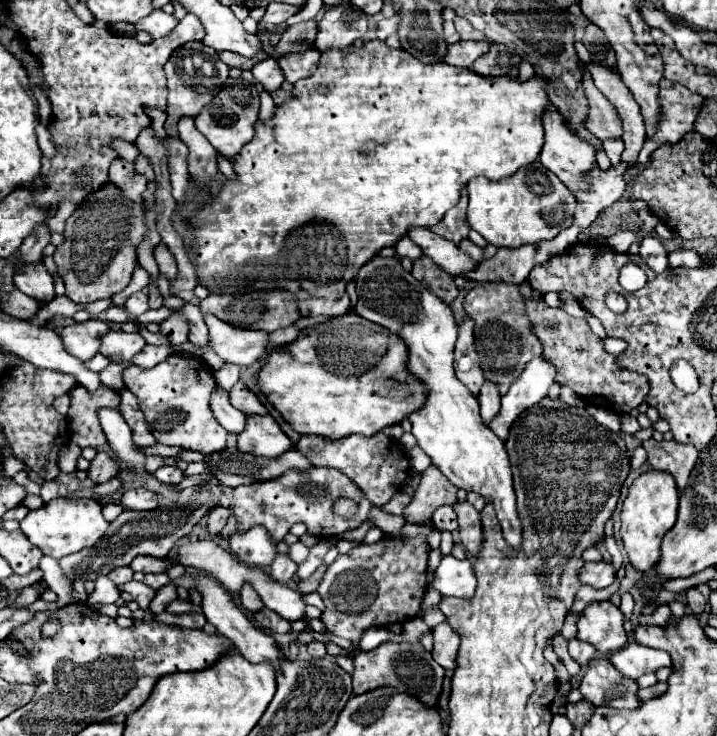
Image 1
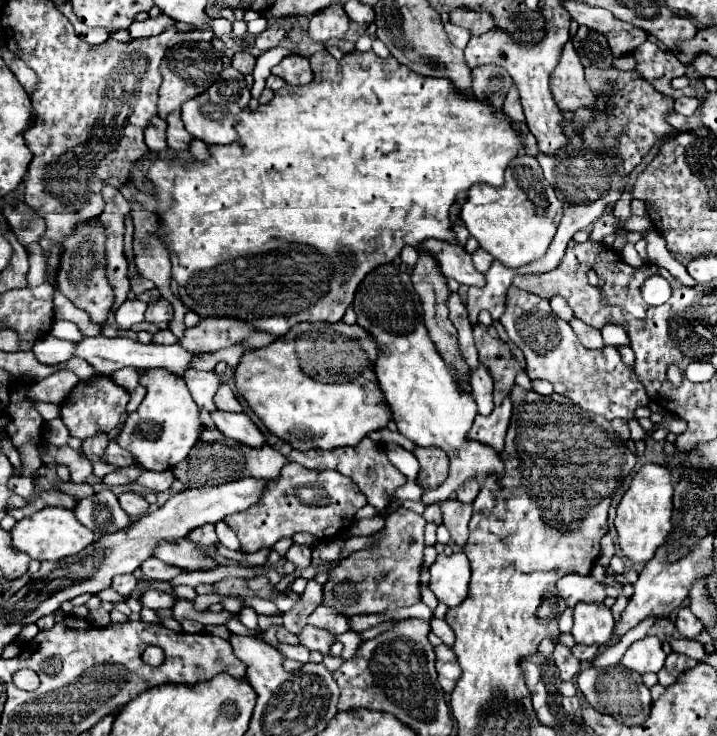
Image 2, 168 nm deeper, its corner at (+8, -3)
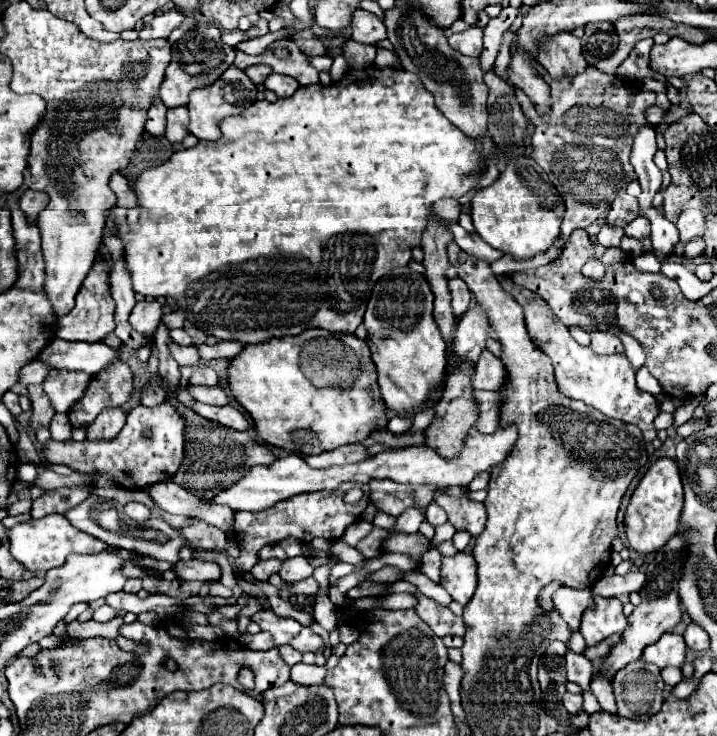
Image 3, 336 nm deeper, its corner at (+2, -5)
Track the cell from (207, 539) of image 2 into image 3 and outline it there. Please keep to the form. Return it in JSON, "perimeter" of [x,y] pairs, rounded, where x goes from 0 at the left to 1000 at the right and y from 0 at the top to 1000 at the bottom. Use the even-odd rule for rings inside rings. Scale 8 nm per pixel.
{"perimeter":[[[259,707],[251,720],[265,745],[304,747],[304,750],[310,750],[315,745],[315,726],[282,707]]]}

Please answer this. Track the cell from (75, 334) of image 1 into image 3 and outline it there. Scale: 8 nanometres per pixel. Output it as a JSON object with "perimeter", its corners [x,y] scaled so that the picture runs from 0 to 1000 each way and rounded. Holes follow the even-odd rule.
{"perimeter":[[[45,489],[45,492],[39,492],[28,503],[28,519],[33,524],[39,524],[39,522],[56,522],[56,519],[61,519],[61,514],[64,514],[67,505],[70,505],[70,500],[59,489]]]}

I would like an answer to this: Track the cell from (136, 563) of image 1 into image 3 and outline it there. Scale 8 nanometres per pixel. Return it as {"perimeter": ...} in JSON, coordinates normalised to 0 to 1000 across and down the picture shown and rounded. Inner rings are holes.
{"perimeter":[[[251,761],[243,766],[240,777],[248,788],[304,788],[307,769],[301,764],[282,764],[282,761]]]}

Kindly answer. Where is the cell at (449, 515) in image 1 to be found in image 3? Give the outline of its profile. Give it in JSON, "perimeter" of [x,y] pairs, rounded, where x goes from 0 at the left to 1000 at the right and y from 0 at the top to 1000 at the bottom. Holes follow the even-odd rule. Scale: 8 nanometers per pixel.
{"perimeter":[[[603,682],[603,685],[597,685],[597,690],[594,690],[594,707],[597,707],[603,715],[611,715],[611,712],[619,712],[619,709],[625,707],[625,701],[622,701],[622,696],[619,696],[608,682]]]}

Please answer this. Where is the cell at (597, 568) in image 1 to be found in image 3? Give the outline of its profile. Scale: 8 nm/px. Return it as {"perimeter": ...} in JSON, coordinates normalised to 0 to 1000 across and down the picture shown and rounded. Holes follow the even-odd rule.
{"perimeter":[[[781,796],[773,810],[773,823],[775,829],[787,837],[787,842],[792,848],[809,848],[809,837],[817,826],[826,826],[828,821],[828,810],[820,799],[809,802],[809,799],[792,799],[792,796]]]}

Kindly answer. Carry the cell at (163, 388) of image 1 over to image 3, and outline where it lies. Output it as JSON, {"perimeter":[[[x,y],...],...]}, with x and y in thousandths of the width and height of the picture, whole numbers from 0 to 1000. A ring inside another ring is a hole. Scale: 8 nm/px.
{"perimeter":[[[226,546],[209,557],[181,557],[176,565],[173,582],[159,598],[151,598],[151,601],[70,598],[59,609],[59,617],[61,622],[67,622],[70,630],[89,630],[117,644],[131,644],[131,639],[139,644],[151,641],[170,663],[201,663],[218,655],[237,652],[248,641],[257,622],[257,603],[259,603],[257,584],[259,584],[257,565],[237,546]]]}

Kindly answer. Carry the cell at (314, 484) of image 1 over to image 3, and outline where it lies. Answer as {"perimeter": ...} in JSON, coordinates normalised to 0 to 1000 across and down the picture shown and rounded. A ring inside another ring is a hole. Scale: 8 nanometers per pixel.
{"perimeter":[[[499,658],[508,668],[505,679],[497,685],[485,685],[480,682],[480,671],[483,671],[483,660],[471,663],[471,666],[446,666],[446,668],[424,668],[416,674],[407,674],[402,679],[388,682],[379,690],[371,690],[365,696],[329,696],[326,701],[326,720],[329,720],[329,731],[332,731],[332,742],[335,742],[335,755],[329,758],[326,769],[335,777],[346,777],[357,761],[360,761],[360,747],[368,742],[379,742],[388,739],[396,731],[404,731],[402,726],[424,726],[424,731],[418,728],[407,728],[424,739],[435,736],[438,731],[455,731],[460,736],[471,734],[480,720],[502,707],[502,698],[508,696],[508,690],[513,688],[513,671],[516,663],[513,658]]]}

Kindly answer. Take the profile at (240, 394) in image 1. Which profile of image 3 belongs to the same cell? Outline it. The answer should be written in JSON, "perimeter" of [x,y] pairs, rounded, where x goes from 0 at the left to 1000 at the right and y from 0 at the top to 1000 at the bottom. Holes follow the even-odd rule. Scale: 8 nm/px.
{"perimeter":[[[262,524],[265,527],[265,535],[282,546],[282,549],[293,549],[293,552],[318,552],[321,549],[321,541],[318,535],[307,527],[307,524]]]}

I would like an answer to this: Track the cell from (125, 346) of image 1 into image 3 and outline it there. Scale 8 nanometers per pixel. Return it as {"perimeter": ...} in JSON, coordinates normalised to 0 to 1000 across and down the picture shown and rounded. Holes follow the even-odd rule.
{"perimeter":[[[75,459],[53,484],[73,500],[92,500],[92,503],[114,503],[131,511],[151,495],[170,486],[170,478],[153,473],[145,465],[100,465]]]}

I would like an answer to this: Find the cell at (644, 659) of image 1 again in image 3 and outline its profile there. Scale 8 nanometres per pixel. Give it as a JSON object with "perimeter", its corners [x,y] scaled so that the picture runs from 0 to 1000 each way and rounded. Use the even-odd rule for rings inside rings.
{"perimeter":[[[926,861],[915,875],[907,875],[895,886],[895,897],[904,902],[915,902],[918,908],[929,905],[951,905],[957,894],[957,875],[954,867],[946,861]]]}

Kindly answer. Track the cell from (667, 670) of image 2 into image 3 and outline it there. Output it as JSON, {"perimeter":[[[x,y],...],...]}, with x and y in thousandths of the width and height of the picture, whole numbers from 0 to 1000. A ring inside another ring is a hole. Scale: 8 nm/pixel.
{"perimeter":[[[954,918],[954,924],[951,924],[948,929],[943,929],[940,938],[937,938],[937,943],[940,943],[943,948],[960,948],[965,940],[968,940],[968,921],[957,921],[957,918]]]}

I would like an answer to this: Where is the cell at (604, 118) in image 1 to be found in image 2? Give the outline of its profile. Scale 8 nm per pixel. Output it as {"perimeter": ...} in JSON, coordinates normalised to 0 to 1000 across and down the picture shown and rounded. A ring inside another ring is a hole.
{"perimeter":[[[792,54],[775,95],[767,103],[767,122],[781,149],[801,149],[828,141],[828,128],[815,106],[815,90]]]}

